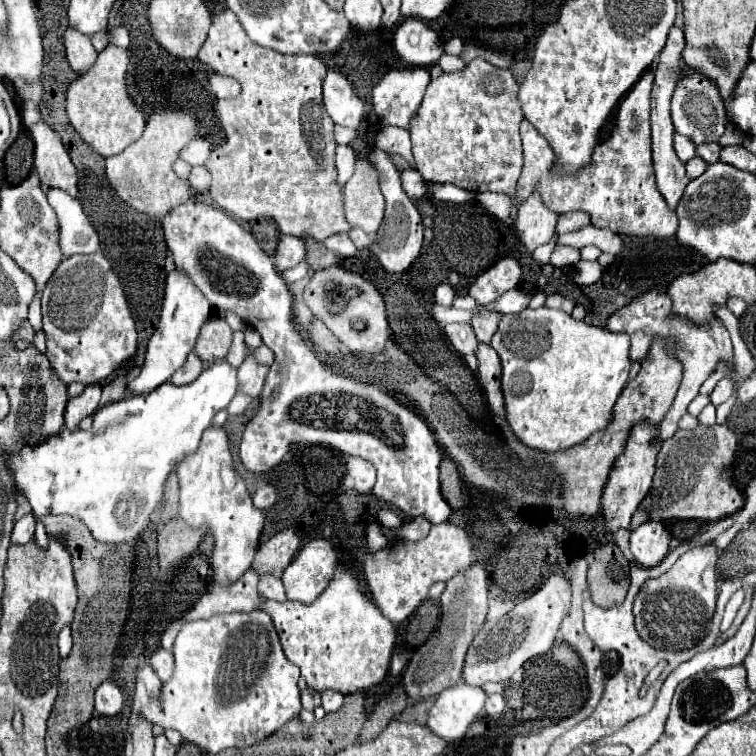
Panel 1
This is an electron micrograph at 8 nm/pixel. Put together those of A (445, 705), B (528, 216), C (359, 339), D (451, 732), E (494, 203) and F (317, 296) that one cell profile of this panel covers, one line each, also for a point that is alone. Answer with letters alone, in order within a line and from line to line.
A D
B
C F
E

